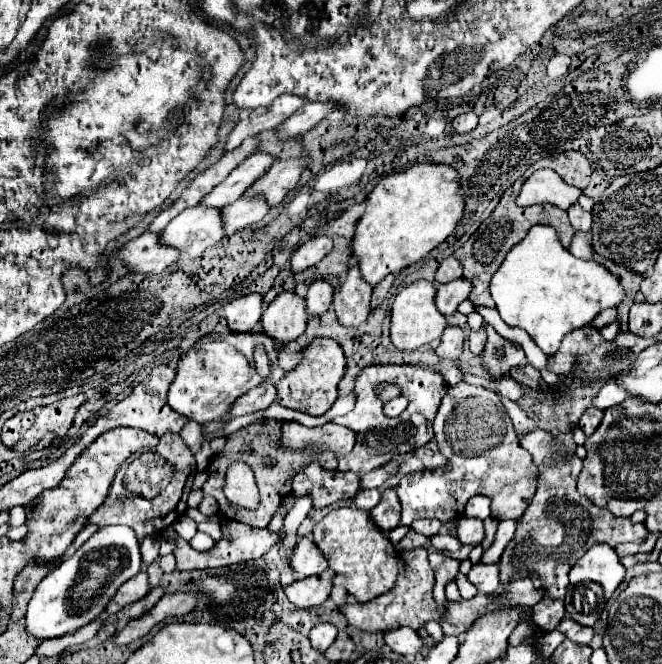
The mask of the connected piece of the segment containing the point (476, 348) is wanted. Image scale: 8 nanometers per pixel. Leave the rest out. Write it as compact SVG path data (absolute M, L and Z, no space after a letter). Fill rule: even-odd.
M486 323L480 327L480 331L470 331L468 341L470 341L470 351L480 355L484 345L486 345Z

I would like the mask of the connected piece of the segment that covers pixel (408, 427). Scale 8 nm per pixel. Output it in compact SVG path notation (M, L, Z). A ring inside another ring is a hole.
M370 365L364 367L358 375L358 383L354 387L356 393L356 407L354 411L336 417L334 421L346 427L354 427L358 431L356 447L352 453L338 459L340 471L356 471L356 473L368 473L376 467L382 467L390 463L398 455L406 455L422 445L426 445L432 437L432 421L436 417L436 409L440 407L440 401L444 393L448 391L448 385L440 373L434 373L430 369L422 369L418 365ZM384 383L398 385L402 389L402 395L406 395L408 409L396 417L388 419L382 413L384 403L378 399L378 389Z

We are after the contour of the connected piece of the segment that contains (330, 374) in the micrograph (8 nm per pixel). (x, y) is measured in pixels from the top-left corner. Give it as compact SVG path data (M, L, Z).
M318 337L304 349L302 363L294 371L286 373L282 381L276 383L278 389L276 401L288 409L296 409L308 415L316 417L324 415L338 399L338 383L344 377L344 371L346 371L346 357L342 347L334 339Z

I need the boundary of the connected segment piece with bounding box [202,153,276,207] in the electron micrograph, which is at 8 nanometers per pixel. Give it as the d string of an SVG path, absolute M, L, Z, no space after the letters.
M254 153L250 155L240 167L236 167L224 183L220 183L210 195L206 195L202 199L204 205L208 207L226 207L230 205L232 201L240 199L248 187L254 185L254 181L258 181L270 167L272 163L276 161L274 155L270 153Z

